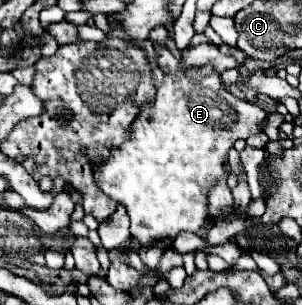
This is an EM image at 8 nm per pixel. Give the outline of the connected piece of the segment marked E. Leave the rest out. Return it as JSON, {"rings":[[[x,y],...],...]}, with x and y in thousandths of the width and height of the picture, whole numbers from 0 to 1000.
{"rings":[[[675,138],[642,157],[609,164],[609,203],[603,230],[609,236],[629,210],[662,216],[662,210],[702,210],[709,239],[662,269],[616,269],[616,262],[570,262],[550,256],[536,289],[517,295],[517,328],[503,348],[483,348],[470,361],[470,380],[444,400],[444,452],[404,472],[397,485],[364,498],[364,518],[318,538],[318,603],[338,616],[344,636],[364,636],[364,649],[404,662],[424,689],[430,708],[430,767],[464,793],[464,800],[517,800],[517,793],[576,793],[583,767],[603,754],[623,761],[669,761],[695,748],[702,715],[689,695],[689,662],[682,636],[669,636],[675,603],[682,610],[715,610],[728,577],[742,570],[742,538],[748,538],[748,505],[775,479],[781,459],[795,452],[828,452],[848,439],[868,439],[868,407],[887,387],[887,374],[854,354],[834,334],[795,328],[775,308],[748,302],[722,252],[735,236],[762,223],[791,216],[775,184],[735,177],[715,144]]]}

